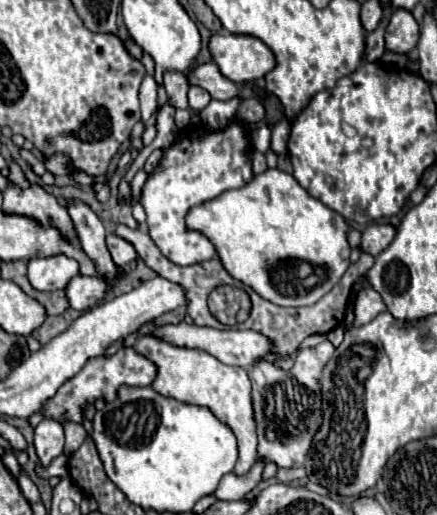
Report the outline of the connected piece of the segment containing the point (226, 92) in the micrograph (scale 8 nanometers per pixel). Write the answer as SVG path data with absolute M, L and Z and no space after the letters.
M203 63L203 65L193 67L187 75L187 81L189 81L189 85L197 85L201 89L207 89L209 95L215 99L231 99L233 95L245 97L241 87L235 85L233 81L225 79L215 63Z

